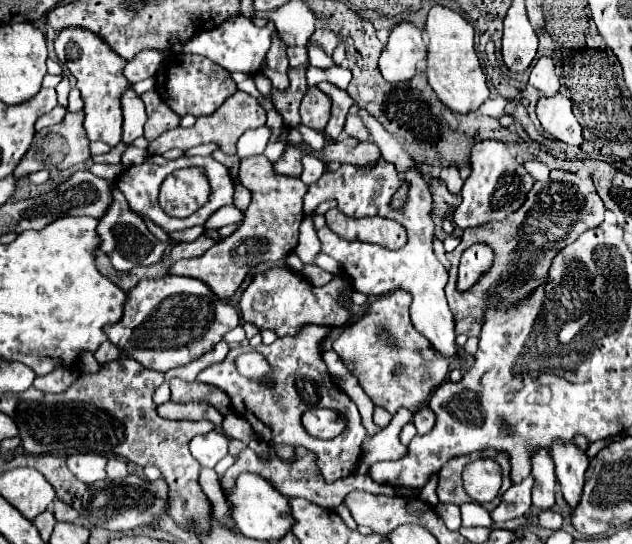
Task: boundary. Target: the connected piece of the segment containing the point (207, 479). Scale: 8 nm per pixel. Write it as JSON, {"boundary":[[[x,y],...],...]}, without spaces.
{"boundary":[[[201,469],[201,475],[199,475],[199,485],[203,489],[203,493],[207,495],[207,499],[211,501],[213,505],[213,511],[215,511],[215,517],[221,519],[221,523],[233,527],[235,523],[229,519],[227,515],[227,509],[225,509],[225,497],[221,493],[221,485],[219,485],[219,475],[213,471],[213,469]]]}

